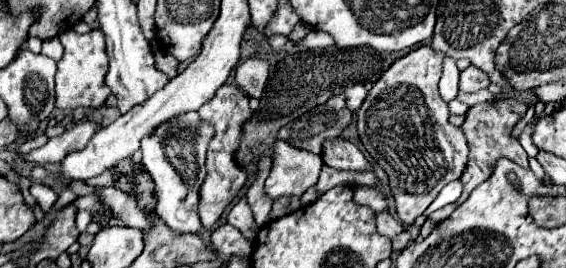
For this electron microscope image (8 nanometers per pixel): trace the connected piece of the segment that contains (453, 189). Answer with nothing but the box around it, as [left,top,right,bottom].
[425,180,463,216]

